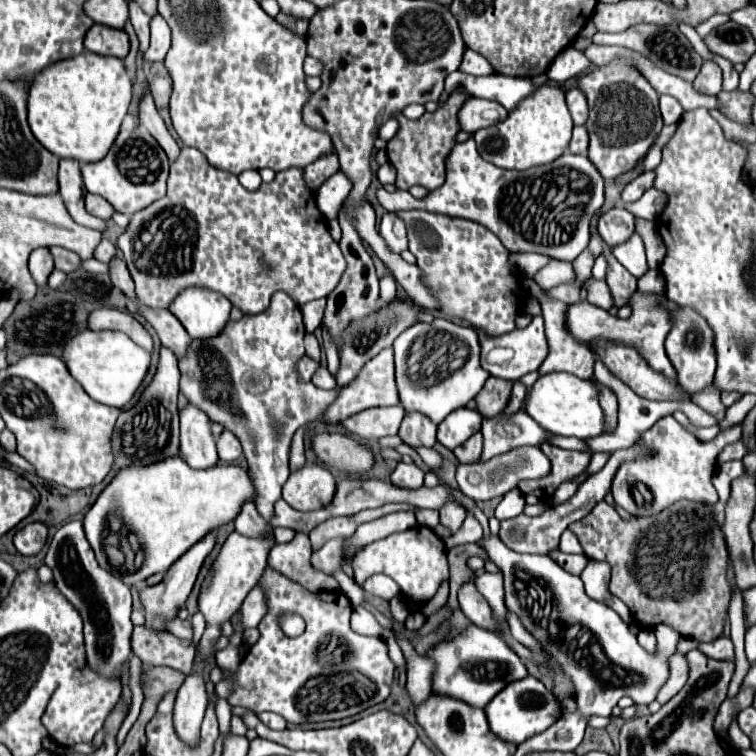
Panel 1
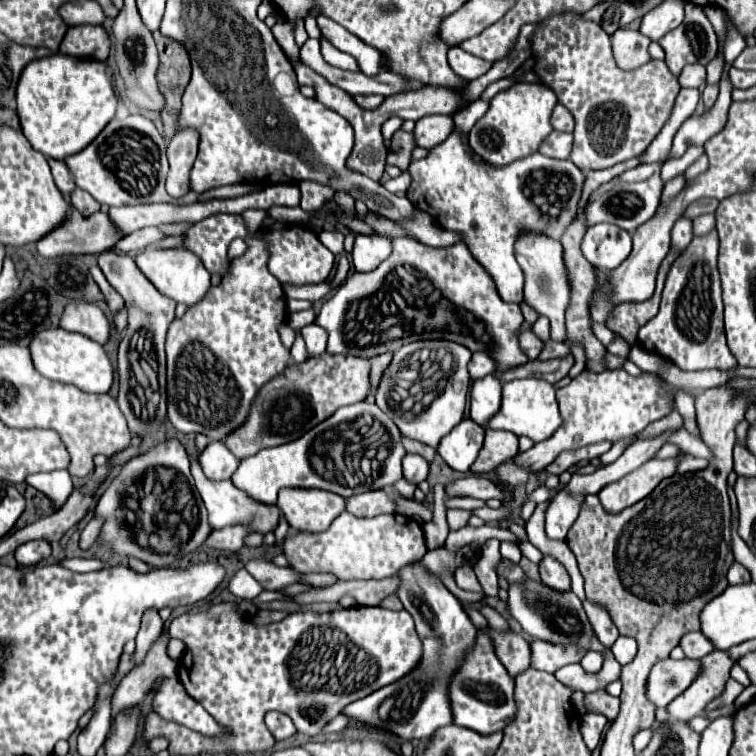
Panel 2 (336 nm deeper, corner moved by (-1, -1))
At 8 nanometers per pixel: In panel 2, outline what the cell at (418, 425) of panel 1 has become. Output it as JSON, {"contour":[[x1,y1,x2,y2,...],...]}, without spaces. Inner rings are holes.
{"contour":[[406,454,402,458,402,466,404,466,404,478,408,478,414,484,426,480,430,472,430,462,420,454]]}

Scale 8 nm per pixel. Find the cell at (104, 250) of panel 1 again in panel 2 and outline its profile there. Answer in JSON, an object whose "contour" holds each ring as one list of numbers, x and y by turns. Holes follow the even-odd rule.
{"contour":[[142,228,142,230,138,230,138,232,132,232,132,234,124,236,124,238,120,238,120,240,116,242,114,250,124,252,124,254,128,254,128,252,140,252,140,250,144,250,148,244,152,244,152,242,156,242,156,240,160,240,160,238,164,238,164,234,160,234,158,228]]}

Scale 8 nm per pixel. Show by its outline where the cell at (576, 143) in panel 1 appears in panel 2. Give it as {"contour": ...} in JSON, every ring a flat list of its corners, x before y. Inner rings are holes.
{"contour":[[554,130,546,138,546,142,542,142,542,150,538,150,538,152,544,156,550,156,550,158,566,160,566,158,570,158,570,152,572,152,572,140,574,140,572,134]]}

